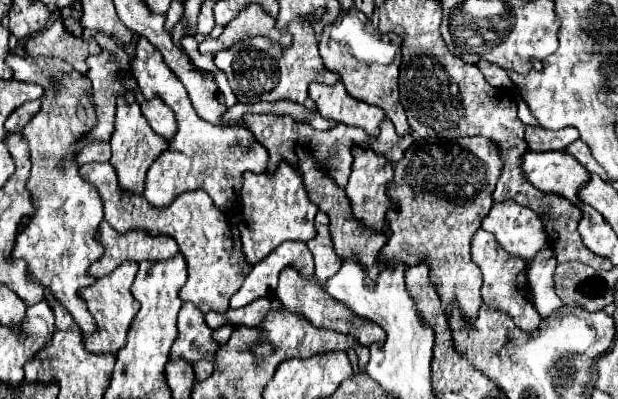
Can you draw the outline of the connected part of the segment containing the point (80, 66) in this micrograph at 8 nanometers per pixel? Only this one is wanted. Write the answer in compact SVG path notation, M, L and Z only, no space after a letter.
M55 20L49 28L33 34L25 42L25 52L35 56L55 56L65 62L69 62L75 70L81 74L87 74L87 56L93 52L99 52L99 46L95 40L85 40L69 34L61 20Z

